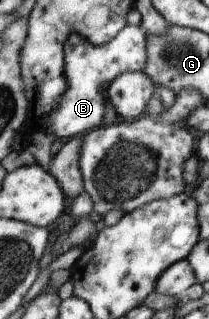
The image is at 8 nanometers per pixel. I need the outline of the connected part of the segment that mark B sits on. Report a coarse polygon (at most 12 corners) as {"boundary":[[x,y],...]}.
{"boundary":[[129,23],[95,46],[72,35],[68,91],[43,131],[75,138],[100,127],[109,89],[144,72],[148,36]]}

